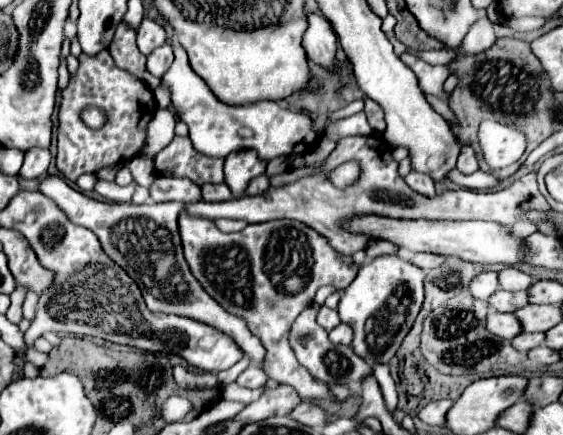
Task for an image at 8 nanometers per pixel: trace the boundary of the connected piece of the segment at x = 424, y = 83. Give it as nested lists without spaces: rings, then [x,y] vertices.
[[[403,52],[401,54],[401,60],[417,74],[419,78],[419,88],[429,94],[429,96],[437,96],[439,100],[445,100],[447,102],[447,94],[443,90],[443,82],[447,80],[449,76],[449,68],[447,66],[431,66],[427,62],[420,58],[417,58],[409,52]]]

